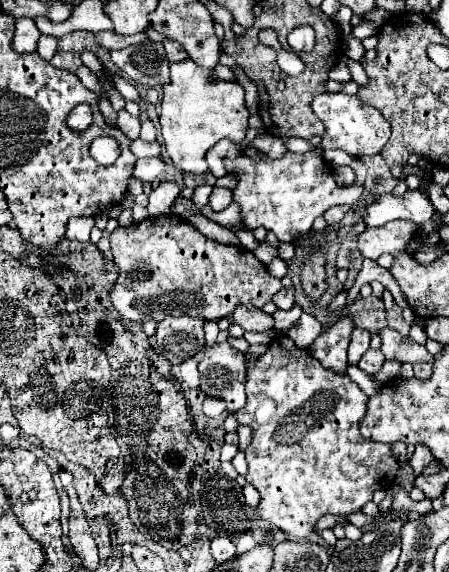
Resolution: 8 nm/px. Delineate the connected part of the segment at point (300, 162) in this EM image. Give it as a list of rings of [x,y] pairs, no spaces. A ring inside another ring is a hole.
[[[320,146],[306,154],[284,152],[278,160],[264,154],[258,158],[242,154],[236,160],[224,160],[224,166],[226,172],[238,180],[232,190],[232,200],[240,204],[240,216],[246,228],[254,230],[262,226],[274,232],[280,242],[290,242],[294,236],[310,232],[312,222],[332,206],[354,206],[364,192],[360,186],[346,188],[334,182],[332,168],[326,166]]]

